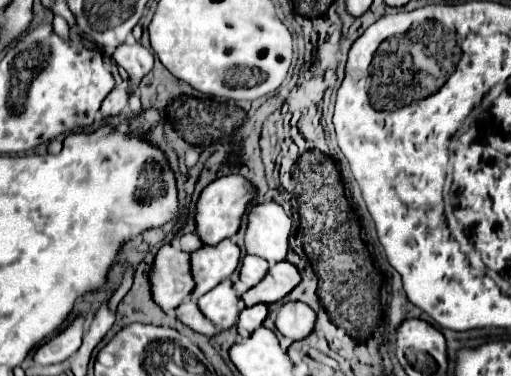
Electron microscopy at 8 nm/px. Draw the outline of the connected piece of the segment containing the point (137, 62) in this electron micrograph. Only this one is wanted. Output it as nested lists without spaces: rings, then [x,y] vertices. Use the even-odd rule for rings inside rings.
[[[136,41],[134,45],[124,43],[124,45],[116,47],[116,51],[112,53],[112,57],[114,57],[116,63],[118,63],[120,67],[124,67],[124,71],[128,73],[128,93],[132,95],[132,93],[138,89],[142,77],[144,77],[144,75],[152,69],[152,65],[154,65],[154,55],[152,55],[152,51],[150,51],[150,49],[144,49],[144,47],[140,45],[140,41]]]

